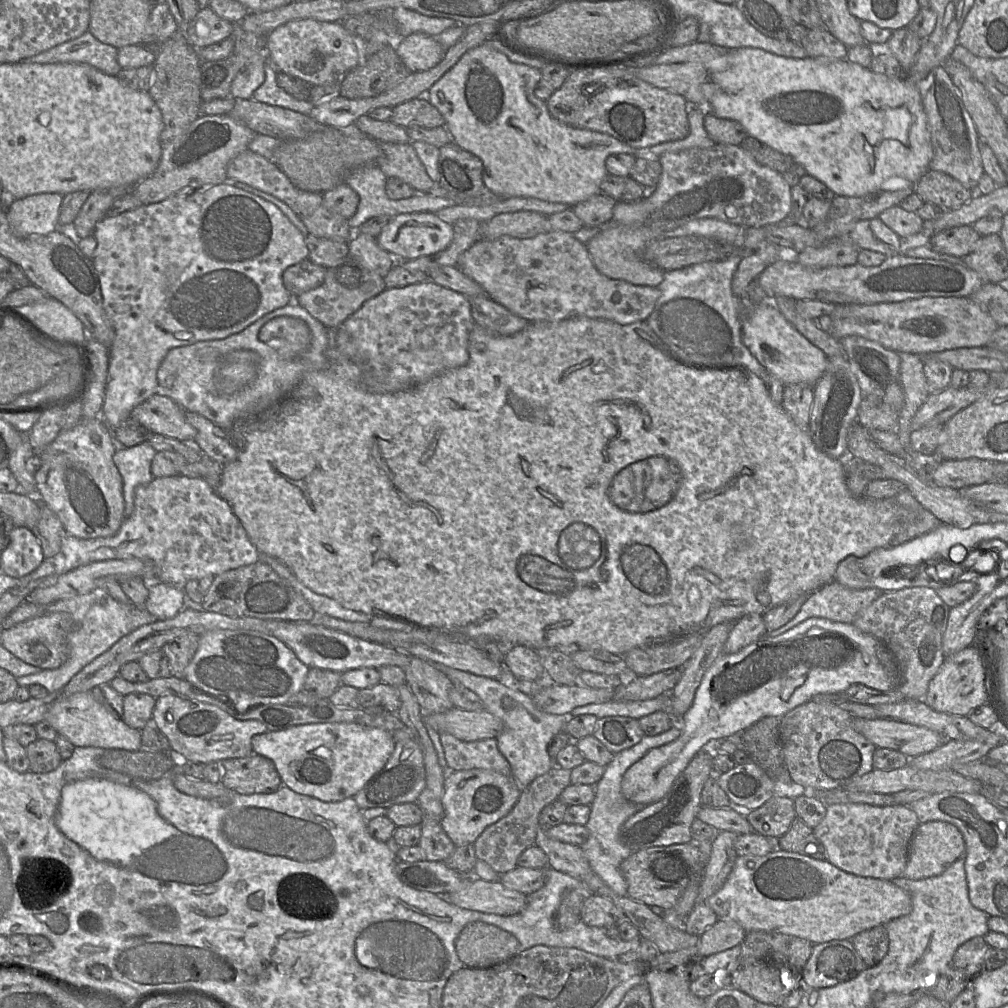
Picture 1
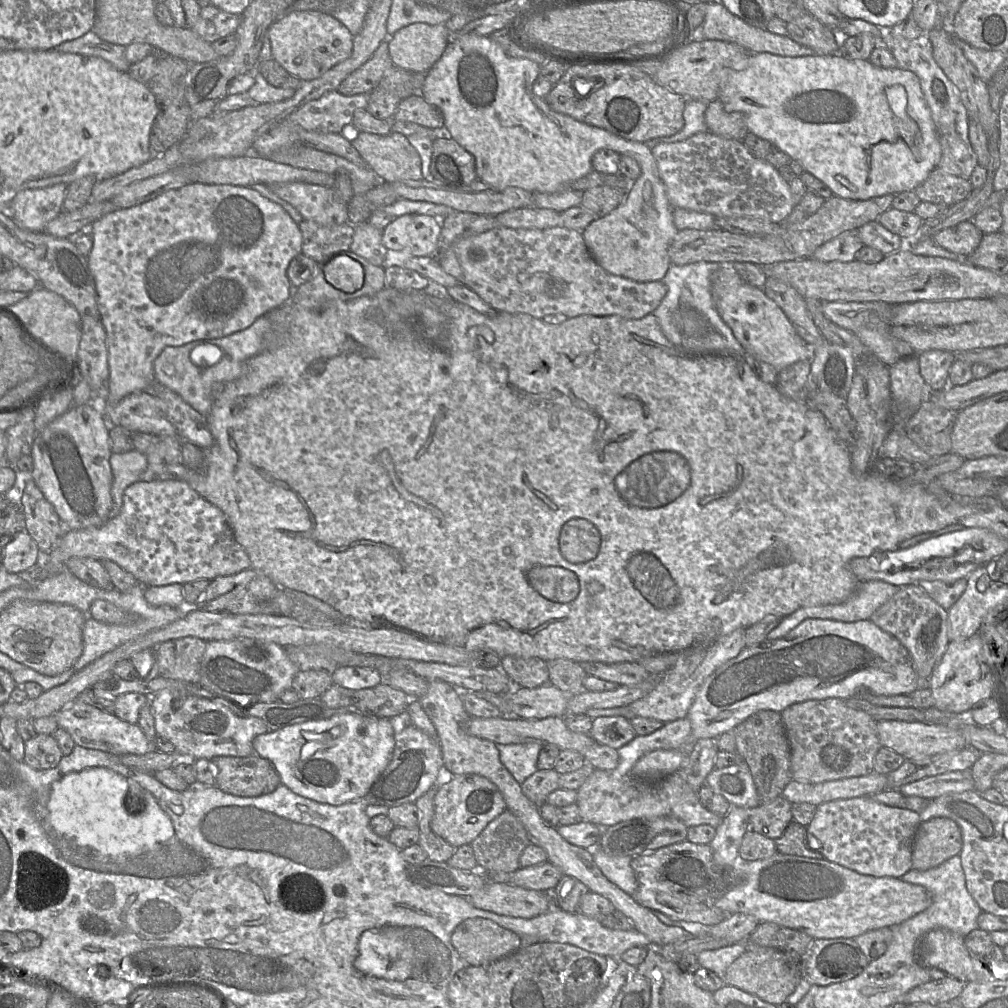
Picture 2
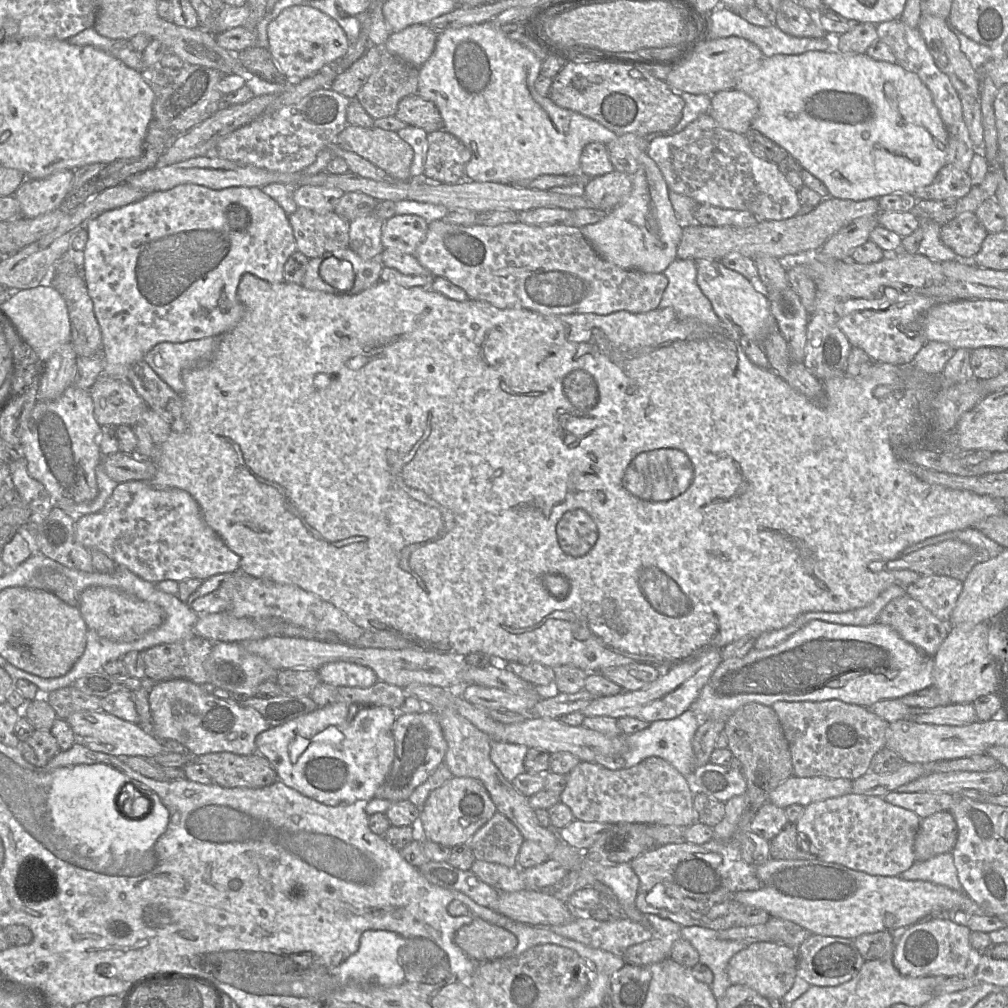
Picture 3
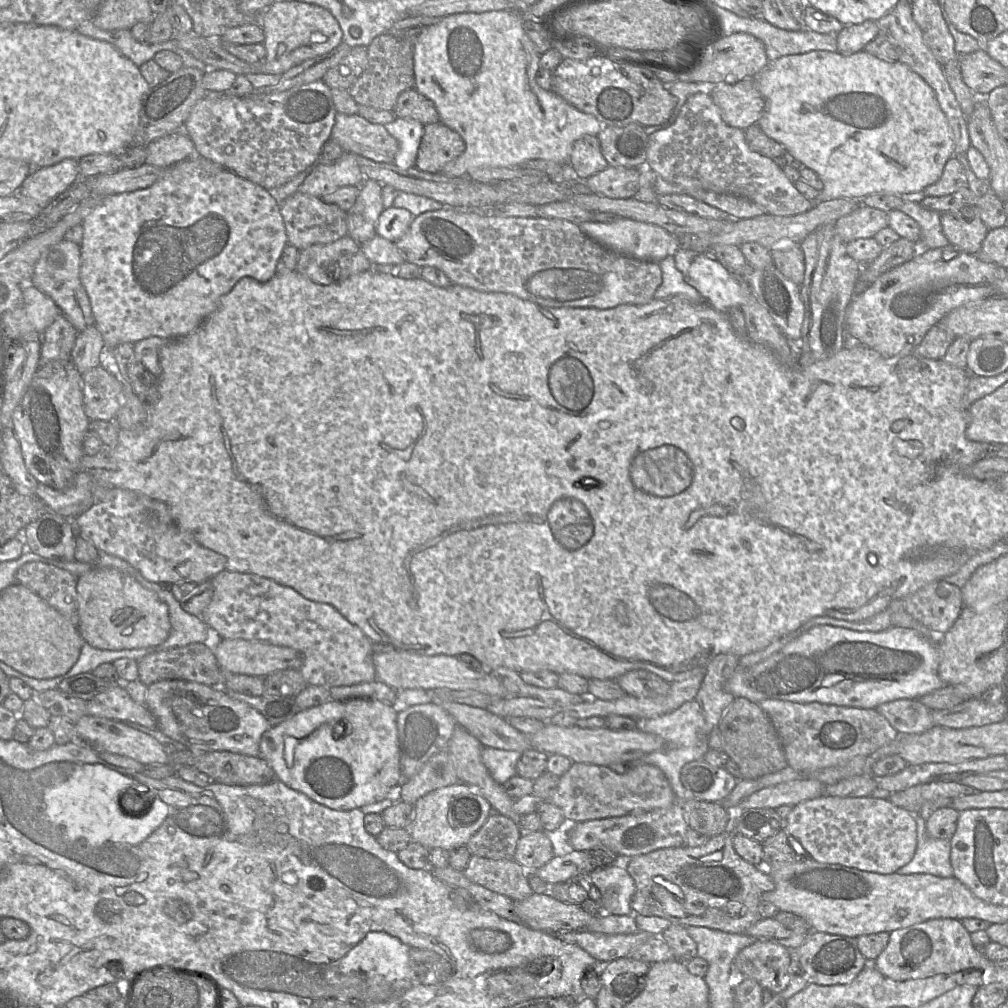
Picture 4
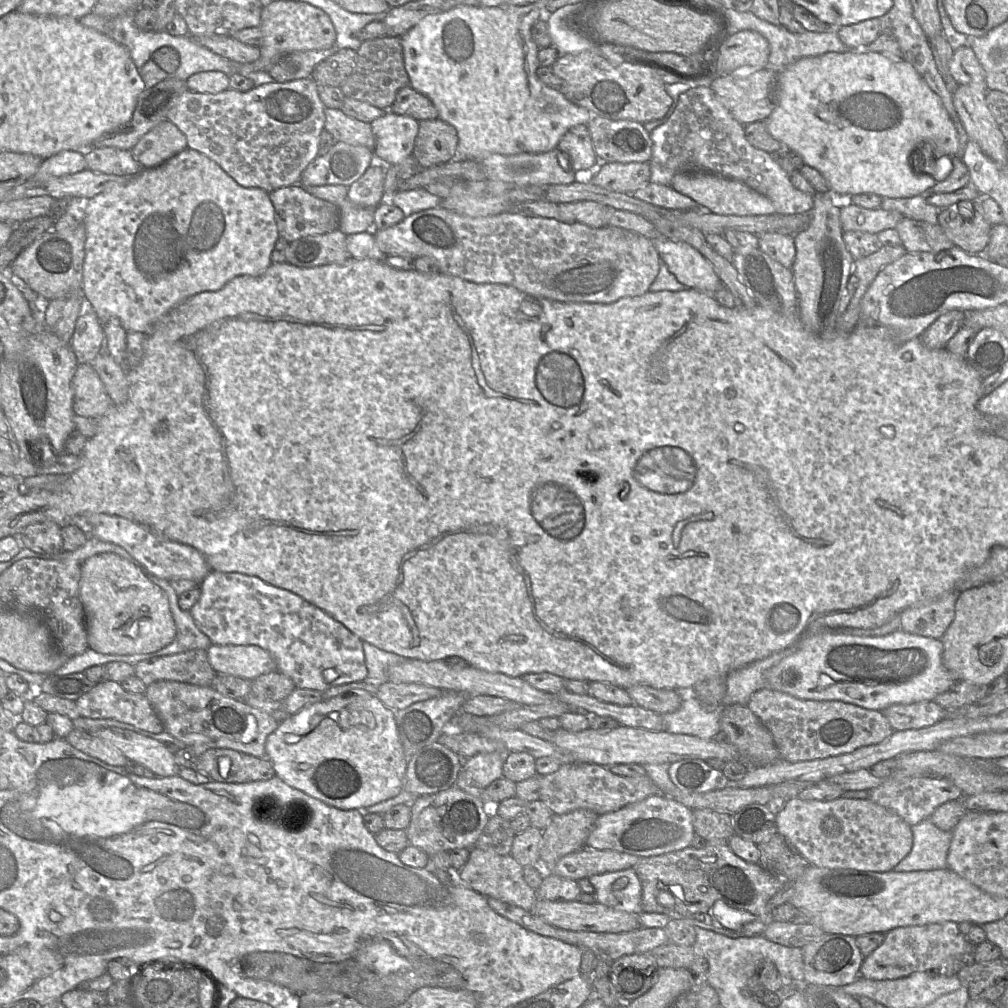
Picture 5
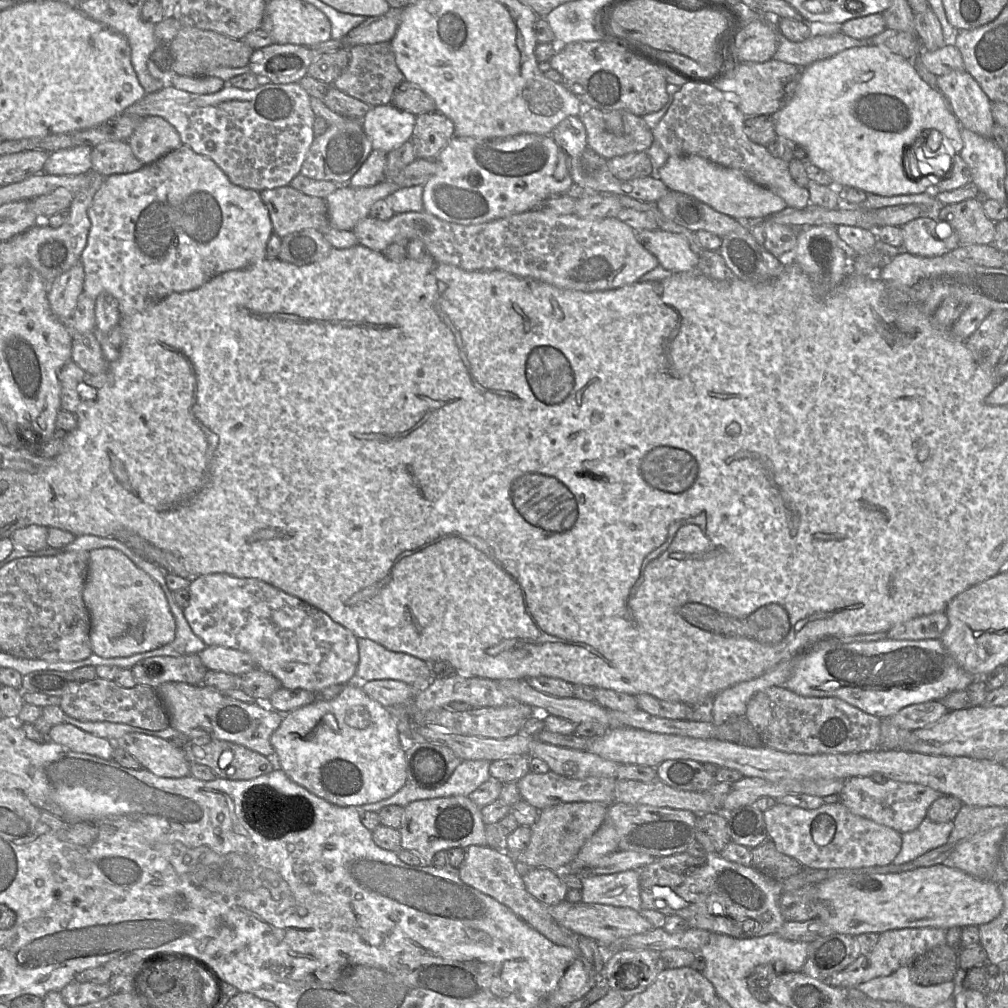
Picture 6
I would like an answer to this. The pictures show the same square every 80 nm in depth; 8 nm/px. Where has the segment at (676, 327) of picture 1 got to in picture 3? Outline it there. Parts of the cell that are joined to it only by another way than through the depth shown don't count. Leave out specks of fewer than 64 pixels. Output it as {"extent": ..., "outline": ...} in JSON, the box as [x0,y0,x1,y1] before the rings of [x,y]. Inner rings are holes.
{"extent":[658,258,724,330],"outline":[[[676,258],[665,269],[663,274],[668,279],[668,285],[663,293],[658,308],[672,308],[681,320],[707,325],[715,330],[721,329],[721,327],[724,326],[714,312],[711,302],[703,294],[697,284],[697,266],[694,260],[681,260]]]}

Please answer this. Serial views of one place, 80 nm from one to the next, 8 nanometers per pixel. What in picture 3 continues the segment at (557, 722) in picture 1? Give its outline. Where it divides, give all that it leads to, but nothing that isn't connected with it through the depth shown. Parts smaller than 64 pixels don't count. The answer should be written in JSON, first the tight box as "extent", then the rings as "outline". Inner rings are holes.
{"extent":[490,741,527,782],"outline":[[[491,741],[490,758],[504,778],[511,782],[525,772],[524,759],[527,751],[525,745]]]}

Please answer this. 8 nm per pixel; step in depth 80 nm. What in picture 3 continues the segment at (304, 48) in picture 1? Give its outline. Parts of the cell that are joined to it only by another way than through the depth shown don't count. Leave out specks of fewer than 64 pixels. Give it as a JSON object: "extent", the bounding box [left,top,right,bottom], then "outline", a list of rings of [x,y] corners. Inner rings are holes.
{"extent":[267,6,350,80],"outline":[[[309,6],[284,9],[267,25],[268,50],[288,80],[301,80],[318,72],[325,65],[343,57],[350,43],[336,20]]]}

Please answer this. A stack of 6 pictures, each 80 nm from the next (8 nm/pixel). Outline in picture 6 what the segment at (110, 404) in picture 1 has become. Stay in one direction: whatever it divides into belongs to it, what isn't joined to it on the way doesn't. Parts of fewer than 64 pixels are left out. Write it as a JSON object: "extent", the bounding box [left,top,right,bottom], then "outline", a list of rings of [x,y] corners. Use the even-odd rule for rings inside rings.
{"extent":[81,144,274,317],"outline":[[[184,144],[156,162],[144,165],[138,171],[106,177],[88,209],[88,217],[91,227],[81,255],[84,269],[83,293],[93,299],[96,299],[100,293],[110,293],[118,302],[121,317],[143,311],[153,303],[173,294],[198,289],[219,275],[242,270],[262,261],[266,258],[267,242],[274,232],[269,211],[259,191],[234,184],[212,159],[196,153]]]}

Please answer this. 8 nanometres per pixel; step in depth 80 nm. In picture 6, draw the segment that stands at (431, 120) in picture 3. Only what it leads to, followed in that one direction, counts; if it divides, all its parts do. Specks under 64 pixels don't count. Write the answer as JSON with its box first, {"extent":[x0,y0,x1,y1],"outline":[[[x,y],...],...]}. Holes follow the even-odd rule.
{"extent":[391,80,436,116],"outline":[[[407,80],[402,81],[395,88],[391,103],[398,109],[412,113],[415,116],[436,110],[434,100]]]}

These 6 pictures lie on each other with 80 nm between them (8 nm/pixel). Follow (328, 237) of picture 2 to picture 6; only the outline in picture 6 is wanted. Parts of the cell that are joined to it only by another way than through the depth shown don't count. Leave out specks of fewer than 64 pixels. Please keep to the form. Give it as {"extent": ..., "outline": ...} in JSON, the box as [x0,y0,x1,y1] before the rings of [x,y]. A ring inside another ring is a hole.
{"extent":[259,185,329,238],"outline":[[[290,185],[259,192],[269,211],[273,231],[281,238],[304,229],[325,230],[329,225],[325,199],[306,195]]]}

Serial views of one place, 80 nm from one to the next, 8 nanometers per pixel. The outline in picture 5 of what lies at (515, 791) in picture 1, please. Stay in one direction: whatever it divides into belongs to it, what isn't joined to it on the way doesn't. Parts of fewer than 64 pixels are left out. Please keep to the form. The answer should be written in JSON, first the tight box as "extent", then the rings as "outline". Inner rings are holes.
{"extent":[406,786,492,858],"outline":[[[456,786],[435,794],[423,795],[411,804],[411,820],[406,828],[409,845],[424,851],[430,858],[440,851],[471,849],[485,827],[492,808],[480,796]]]}

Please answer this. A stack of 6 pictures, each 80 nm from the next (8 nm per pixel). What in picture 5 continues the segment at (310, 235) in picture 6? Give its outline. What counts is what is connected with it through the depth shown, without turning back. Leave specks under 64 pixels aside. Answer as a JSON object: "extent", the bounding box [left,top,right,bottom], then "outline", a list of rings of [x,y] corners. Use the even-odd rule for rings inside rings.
{"extent":[285,229,352,268],"outline":[[[337,229],[289,242],[285,251],[286,262],[302,268],[343,264],[352,258],[346,238],[347,235]]]}

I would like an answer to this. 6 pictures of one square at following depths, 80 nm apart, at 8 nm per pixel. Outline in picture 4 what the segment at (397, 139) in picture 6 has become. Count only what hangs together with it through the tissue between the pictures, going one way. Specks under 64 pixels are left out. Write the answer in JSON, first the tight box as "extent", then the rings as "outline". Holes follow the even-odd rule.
{"extent":[384,117,424,170],"outline":[[[396,117],[394,121],[384,127],[399,143],[399,150],[393,164],[402,170],[413,168],[423,136],[424,125],[416,120]]]}

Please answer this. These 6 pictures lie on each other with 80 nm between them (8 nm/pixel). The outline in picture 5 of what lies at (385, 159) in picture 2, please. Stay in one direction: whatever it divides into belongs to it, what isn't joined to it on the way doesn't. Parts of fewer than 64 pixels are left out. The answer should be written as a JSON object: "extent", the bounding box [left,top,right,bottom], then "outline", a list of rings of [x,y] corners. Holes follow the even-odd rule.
{"extent":[325,108,376,149],"outline":[[[325,108],[325,129],[337,142],[374,149],[376,141],[370,123],[351,118],[340,109]]]}

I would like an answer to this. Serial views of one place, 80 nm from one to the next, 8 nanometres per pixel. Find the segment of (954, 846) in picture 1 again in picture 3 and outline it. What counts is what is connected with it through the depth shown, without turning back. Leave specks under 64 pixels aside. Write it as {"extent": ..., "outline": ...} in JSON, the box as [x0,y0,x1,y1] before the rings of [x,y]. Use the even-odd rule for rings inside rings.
{"extent":[914,811,958,861],"outline":[[[939,811],[922,819],[914,840],[915,861],[926,861],[952,852],[958,827],[950,811]]]}

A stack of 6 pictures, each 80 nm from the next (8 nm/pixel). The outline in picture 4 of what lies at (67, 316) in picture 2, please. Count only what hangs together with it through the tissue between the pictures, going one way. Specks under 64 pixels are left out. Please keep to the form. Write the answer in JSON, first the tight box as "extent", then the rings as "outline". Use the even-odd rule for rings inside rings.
{"extent":[2,284,62,341],"outline":[[[31,284],[22,285],[23,304],[2,315],[8,341],[19,340],[26,334],[41,334],[62,314],[56,303]]]}

